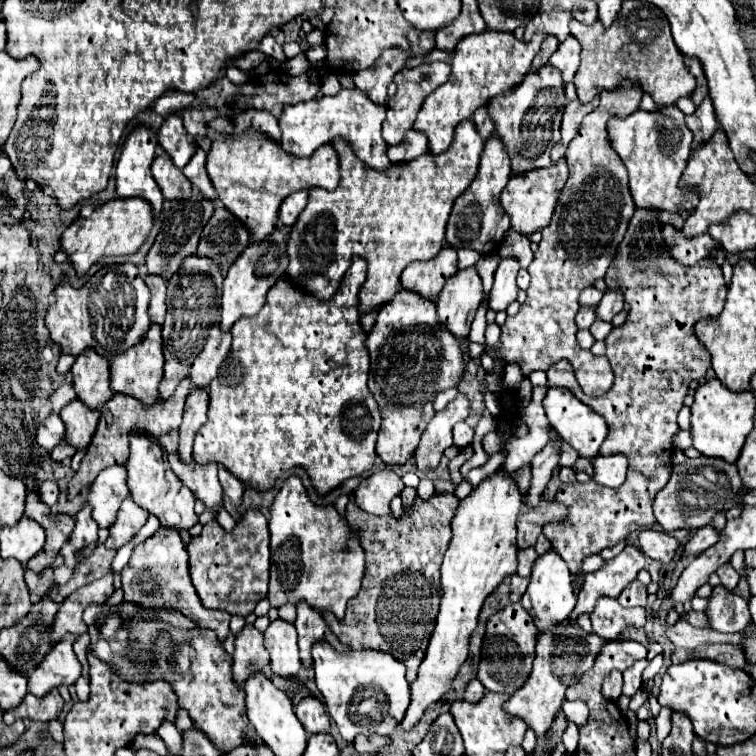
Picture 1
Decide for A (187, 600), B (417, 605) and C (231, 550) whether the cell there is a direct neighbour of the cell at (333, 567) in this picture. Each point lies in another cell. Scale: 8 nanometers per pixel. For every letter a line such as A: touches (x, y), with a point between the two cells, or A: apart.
A: apart
B: touches (362, 574)
C: touches (269, 555)

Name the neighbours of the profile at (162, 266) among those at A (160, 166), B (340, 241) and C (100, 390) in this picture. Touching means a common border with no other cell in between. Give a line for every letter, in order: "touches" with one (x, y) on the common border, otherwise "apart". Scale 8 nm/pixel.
A: touches (179, 201)
B: apart
C: apart

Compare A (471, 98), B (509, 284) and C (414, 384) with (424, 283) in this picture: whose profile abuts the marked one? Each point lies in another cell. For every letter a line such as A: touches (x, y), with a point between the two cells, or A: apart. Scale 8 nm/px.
A: apart
B: apart
C: touches (418, 295)

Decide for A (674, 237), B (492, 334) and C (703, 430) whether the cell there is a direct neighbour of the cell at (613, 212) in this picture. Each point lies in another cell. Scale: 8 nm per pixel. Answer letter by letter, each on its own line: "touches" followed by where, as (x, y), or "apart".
A: apart
B: touches (499, 341)
C: apart

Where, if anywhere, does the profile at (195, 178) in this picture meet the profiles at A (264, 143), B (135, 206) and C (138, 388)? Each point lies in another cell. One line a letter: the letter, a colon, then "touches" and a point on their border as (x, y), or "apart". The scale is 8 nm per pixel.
A: touches (210, 178)
B: apart
C: apart

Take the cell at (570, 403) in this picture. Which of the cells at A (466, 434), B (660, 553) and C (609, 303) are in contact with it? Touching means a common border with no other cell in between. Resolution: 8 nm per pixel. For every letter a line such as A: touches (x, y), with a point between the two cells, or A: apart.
A: apart
B: apart
C: apart

